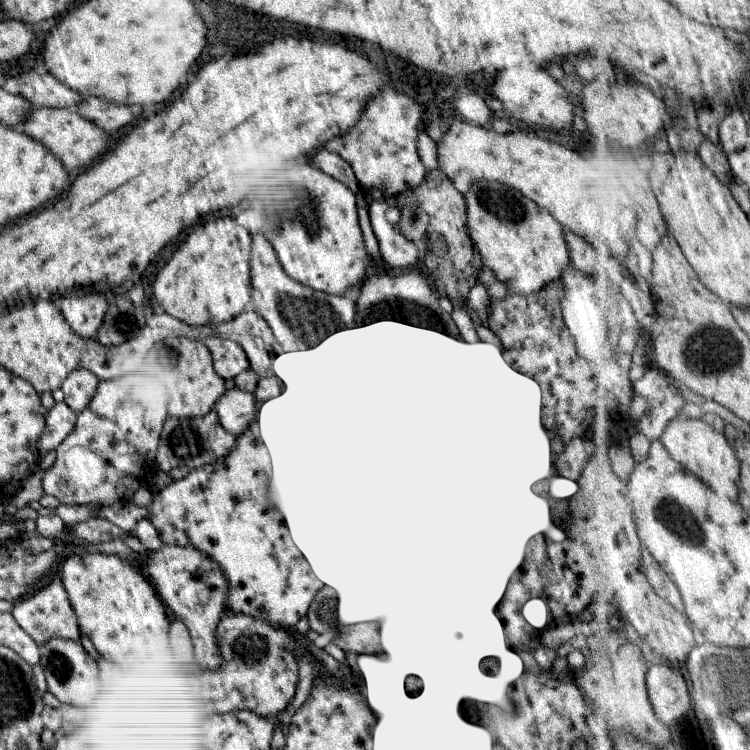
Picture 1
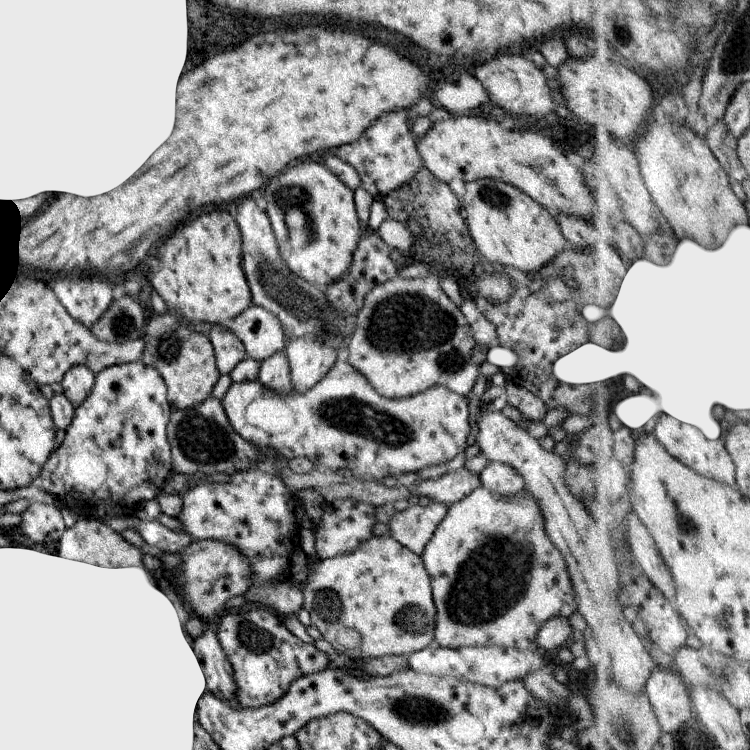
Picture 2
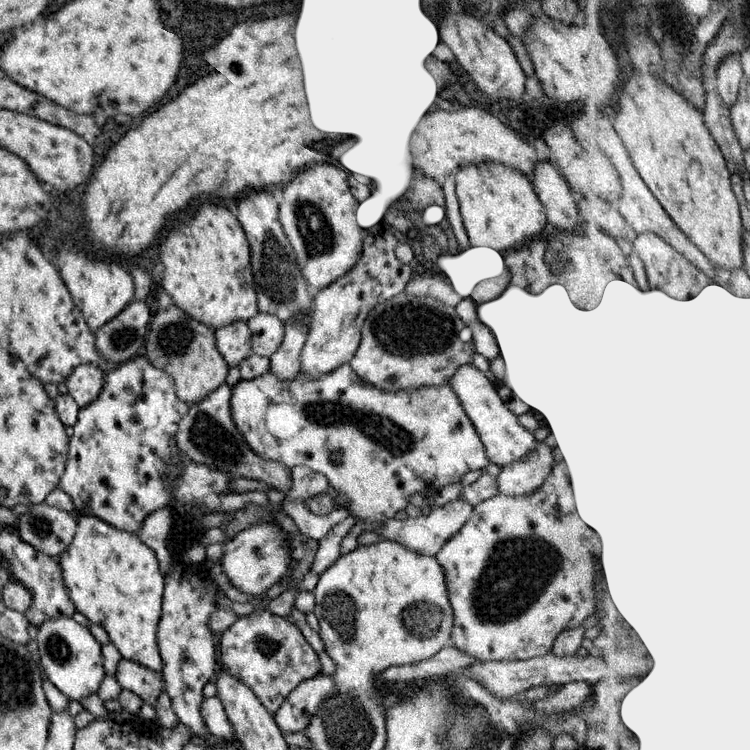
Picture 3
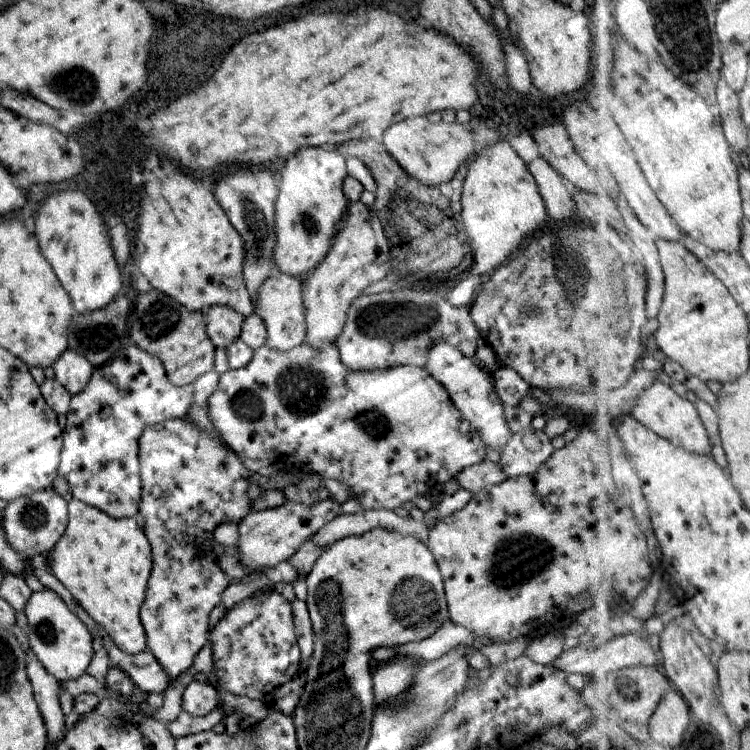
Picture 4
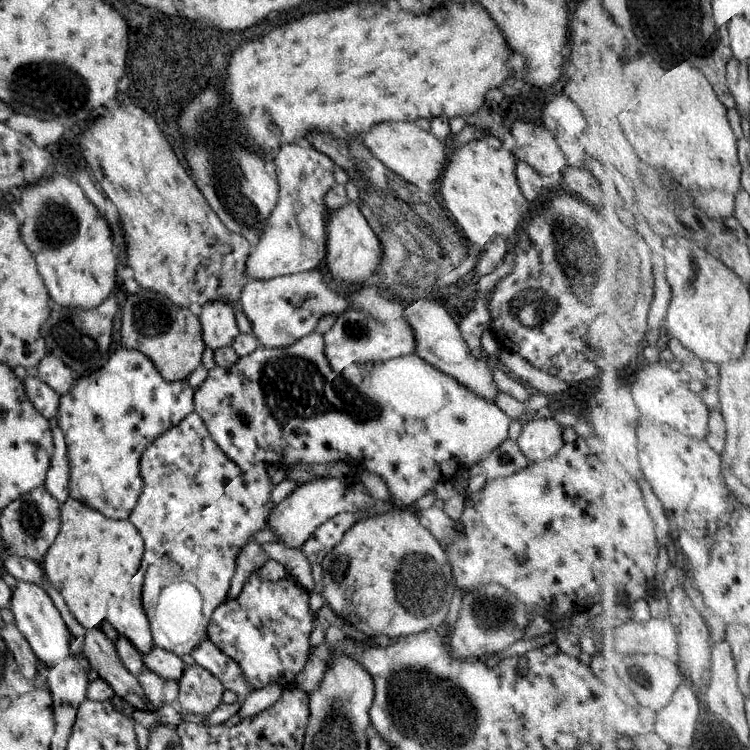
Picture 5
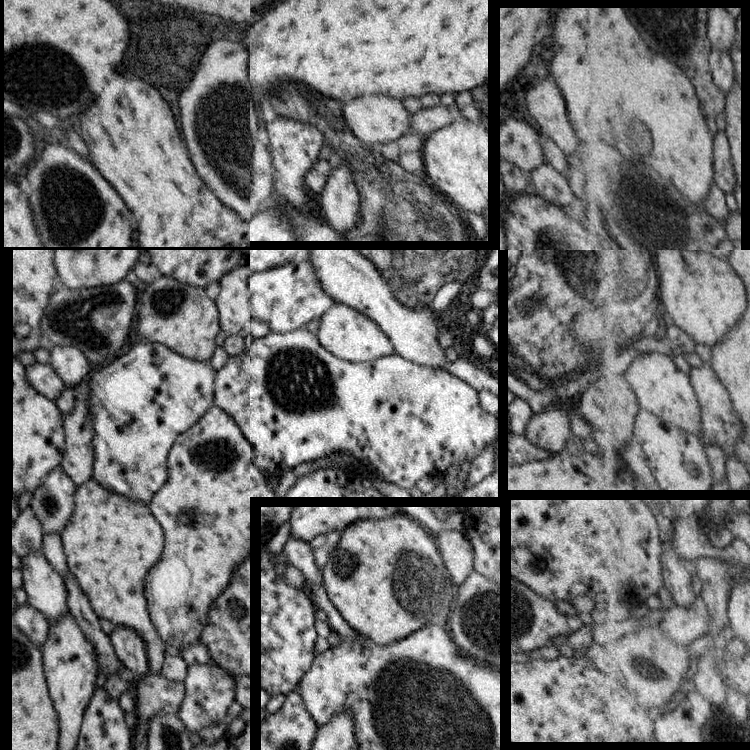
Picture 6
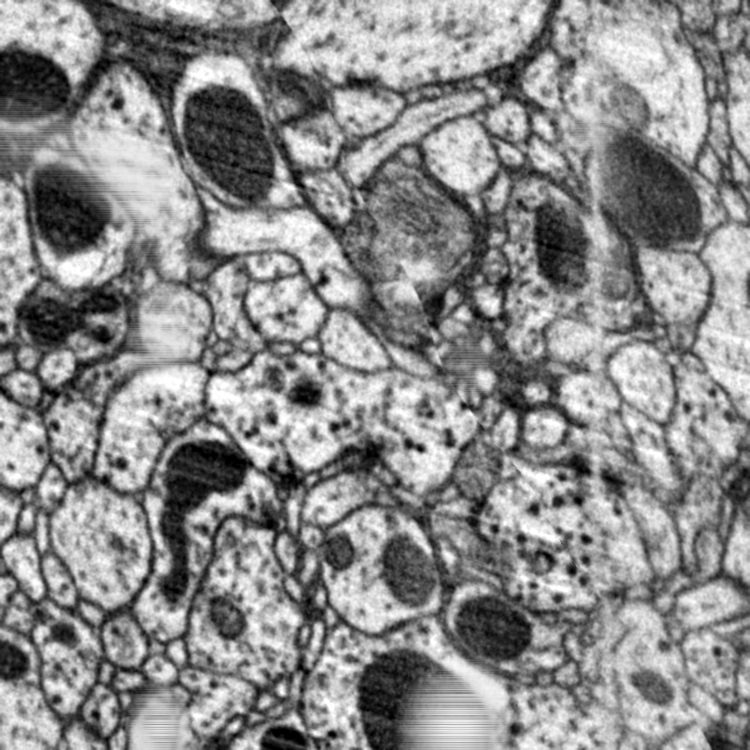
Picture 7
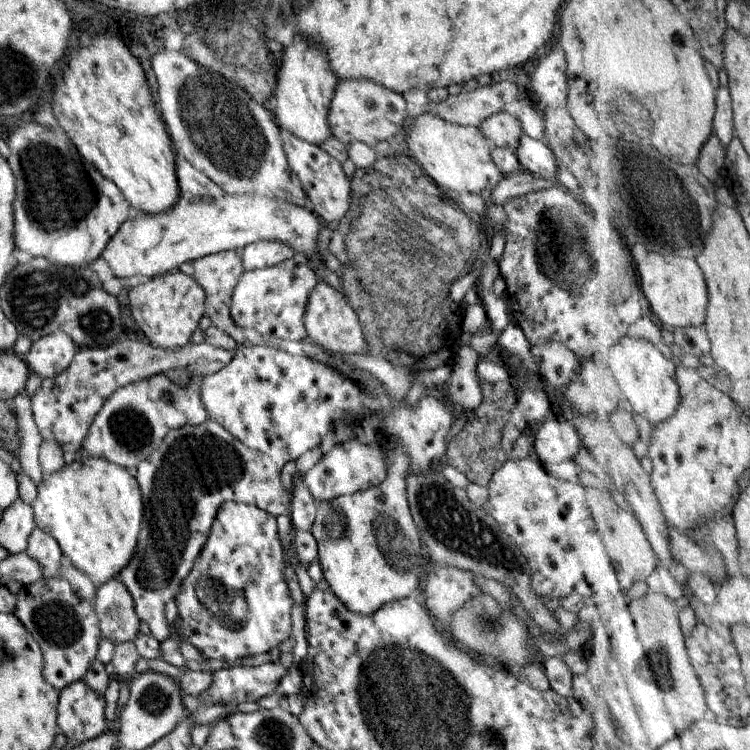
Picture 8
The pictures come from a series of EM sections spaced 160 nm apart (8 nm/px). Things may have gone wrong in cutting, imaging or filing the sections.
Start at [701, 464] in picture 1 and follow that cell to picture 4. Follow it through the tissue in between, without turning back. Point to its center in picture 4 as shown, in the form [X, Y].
[660, 407]

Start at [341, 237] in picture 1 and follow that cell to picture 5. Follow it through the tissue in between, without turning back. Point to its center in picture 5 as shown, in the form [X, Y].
[293, 241]

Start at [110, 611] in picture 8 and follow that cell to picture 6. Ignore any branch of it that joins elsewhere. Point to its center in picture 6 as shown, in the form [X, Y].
[132, 652]

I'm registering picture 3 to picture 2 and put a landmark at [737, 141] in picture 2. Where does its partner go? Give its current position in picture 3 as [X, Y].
[728, 133]

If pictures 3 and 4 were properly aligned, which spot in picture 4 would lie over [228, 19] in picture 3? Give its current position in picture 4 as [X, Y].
[237, 27]

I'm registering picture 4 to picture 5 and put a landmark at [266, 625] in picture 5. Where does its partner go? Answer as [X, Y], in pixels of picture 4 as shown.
[259, 632]

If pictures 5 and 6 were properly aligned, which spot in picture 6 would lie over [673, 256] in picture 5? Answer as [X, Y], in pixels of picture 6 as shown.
[674, 252]

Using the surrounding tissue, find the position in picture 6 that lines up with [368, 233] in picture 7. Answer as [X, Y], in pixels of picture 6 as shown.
[350, 213]

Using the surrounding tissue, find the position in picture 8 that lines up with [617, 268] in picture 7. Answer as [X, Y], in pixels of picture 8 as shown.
[623, 278]

